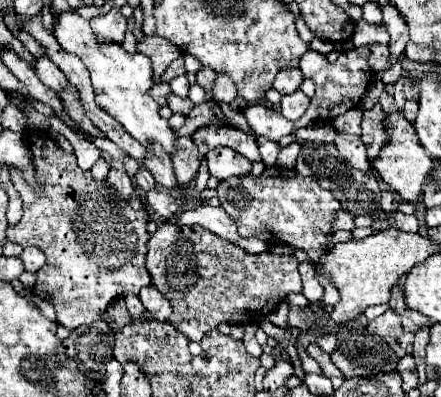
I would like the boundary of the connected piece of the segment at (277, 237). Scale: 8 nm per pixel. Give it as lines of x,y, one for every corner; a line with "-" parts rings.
267,167
259,177
241,175
223,179
217,185
217,197
227,215
237,223
241,237
257,237
271,245
291,245
303,249
311,263
317,263
323,253
329,251
331,225
341,203
331,191
321,189
311,177
299,175
295,169

